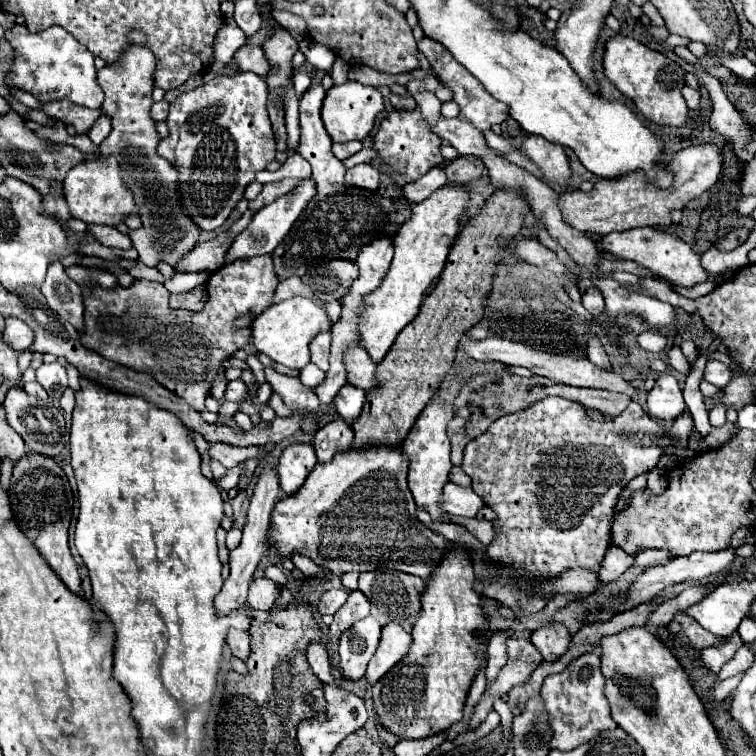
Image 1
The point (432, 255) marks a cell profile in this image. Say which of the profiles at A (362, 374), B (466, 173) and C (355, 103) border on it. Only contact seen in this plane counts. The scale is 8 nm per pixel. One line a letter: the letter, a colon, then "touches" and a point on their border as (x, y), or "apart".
A: touches (367, 353)
B: touches (458, 183)
C: apart

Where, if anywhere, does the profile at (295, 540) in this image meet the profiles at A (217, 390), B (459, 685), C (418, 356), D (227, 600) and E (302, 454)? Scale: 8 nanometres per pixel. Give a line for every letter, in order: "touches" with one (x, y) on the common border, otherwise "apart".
A: apart
B: touches (437, 568)
C: touches (375, 447)
D: touches (270, 521)
E: touches (304, 482)

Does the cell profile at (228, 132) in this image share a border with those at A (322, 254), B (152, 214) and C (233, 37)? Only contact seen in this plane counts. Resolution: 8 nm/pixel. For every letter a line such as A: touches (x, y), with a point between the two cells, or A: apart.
A: touches (305, 160)
B: touches (176, 186)
C: touches (212, 78)

